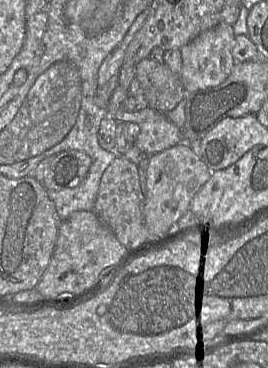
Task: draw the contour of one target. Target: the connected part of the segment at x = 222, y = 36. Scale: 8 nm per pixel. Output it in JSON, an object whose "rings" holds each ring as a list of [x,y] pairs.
{"rings":[[[220,23],[180,48],[182,68],[179,76],[186,93],[215,87],[230,75],[236,63],[232,56],[235,36],[232,25]]]}

